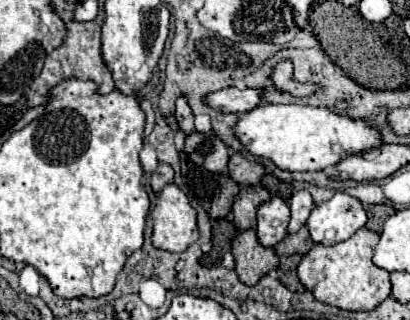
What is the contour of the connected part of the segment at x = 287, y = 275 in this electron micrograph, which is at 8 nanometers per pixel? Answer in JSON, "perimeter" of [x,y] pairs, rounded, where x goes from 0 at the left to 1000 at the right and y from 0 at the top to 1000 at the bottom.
{"perimeter":[[[700,797],[700,803],[685,803],[685,828],[676,841],[680,853],[680,878],[710,903],[710,909],[744,909],[744,897],[734,891],[729,866],[724,866],[724,828],[734,816],[734,797]]]}

